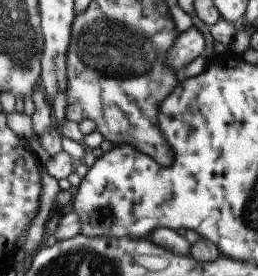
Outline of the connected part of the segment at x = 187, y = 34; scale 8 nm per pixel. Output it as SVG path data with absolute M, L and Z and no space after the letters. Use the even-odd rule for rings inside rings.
M197 25L192 26L180 34L172 51L167 52L166 66L182 70L193 59L204 56L207 51L207 37L201 33Z

